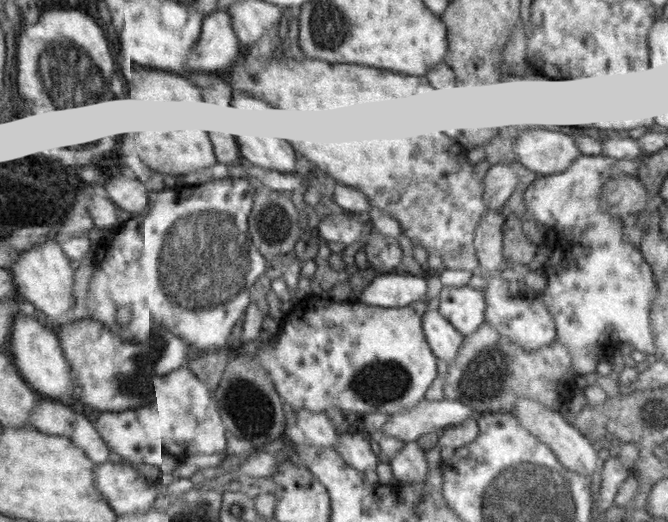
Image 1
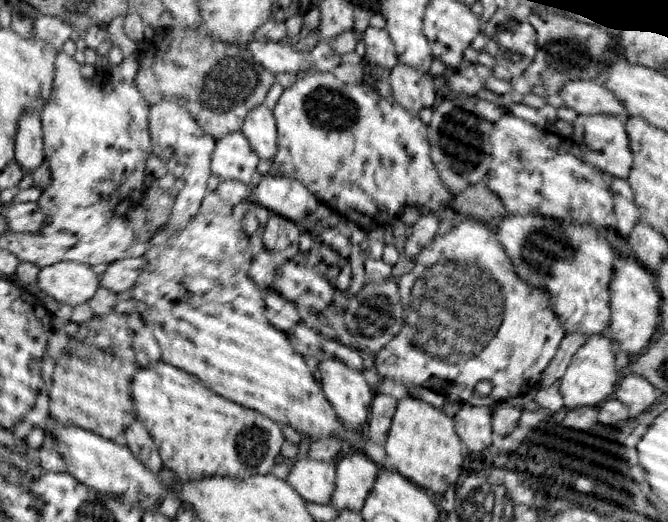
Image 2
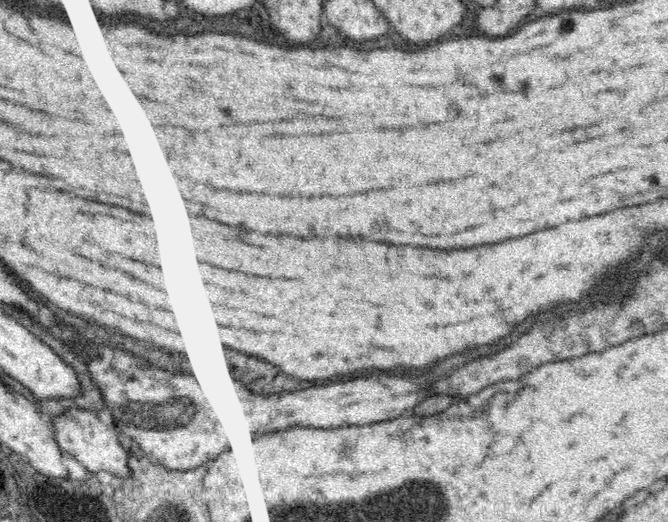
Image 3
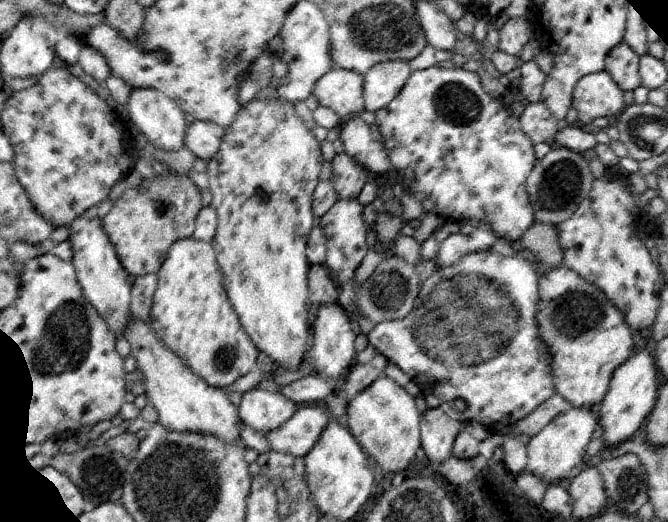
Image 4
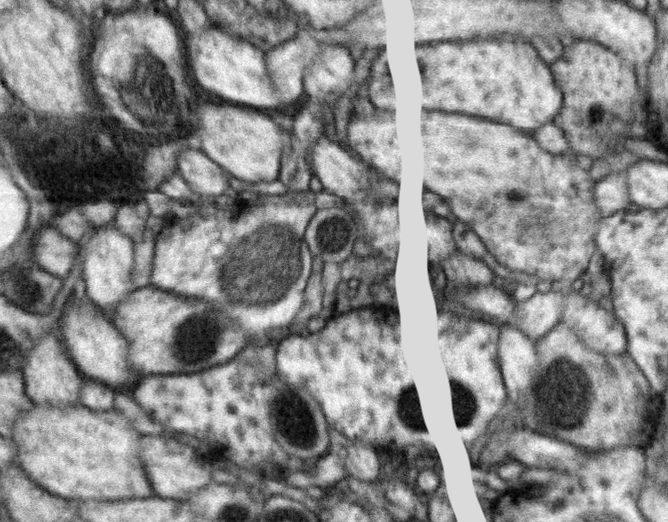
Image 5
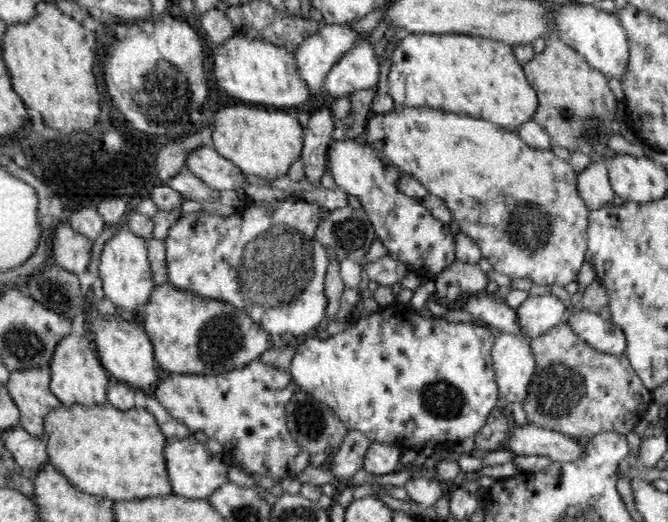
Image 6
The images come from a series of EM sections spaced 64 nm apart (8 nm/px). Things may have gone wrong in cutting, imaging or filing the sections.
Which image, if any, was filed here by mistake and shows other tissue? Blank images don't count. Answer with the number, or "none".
3

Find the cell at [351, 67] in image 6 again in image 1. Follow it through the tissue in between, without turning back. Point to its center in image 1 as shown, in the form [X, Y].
[252, 19]

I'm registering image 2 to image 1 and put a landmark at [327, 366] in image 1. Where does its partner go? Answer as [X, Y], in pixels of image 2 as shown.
[373, 148]

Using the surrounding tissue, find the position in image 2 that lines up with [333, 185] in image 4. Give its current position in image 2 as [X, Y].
[268, 246]

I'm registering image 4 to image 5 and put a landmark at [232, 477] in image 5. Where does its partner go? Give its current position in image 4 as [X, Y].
[649, 194]

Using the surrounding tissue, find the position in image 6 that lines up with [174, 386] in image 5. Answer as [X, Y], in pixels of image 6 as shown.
[191, 387]

